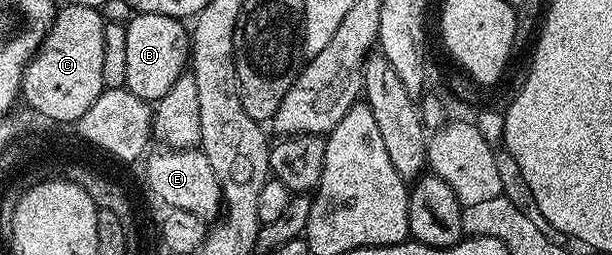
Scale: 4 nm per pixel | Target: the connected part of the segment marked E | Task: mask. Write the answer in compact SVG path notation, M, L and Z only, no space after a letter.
M165 147L160 151L162 153L150 152L144 162L145 177L149 180L150 191L165 204L165 207L191 211L191 215L199 215L205 222L212 222L222 212L223 202L219 179L215 179L215 171L211 171L207 155L197 147L191 149Z

